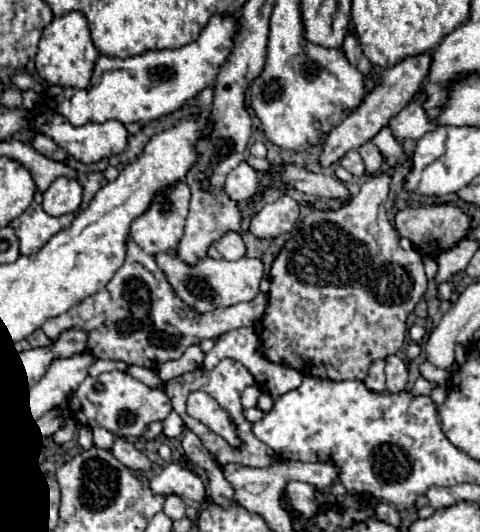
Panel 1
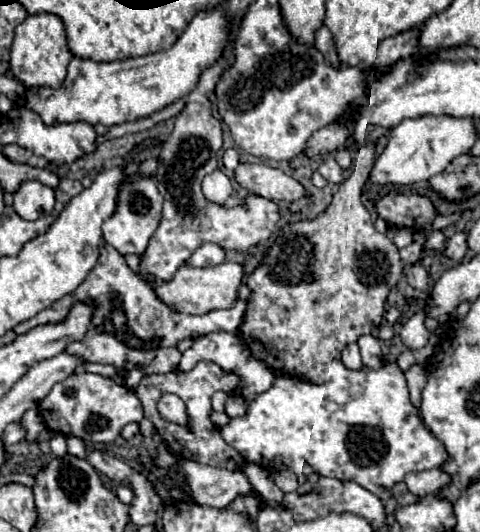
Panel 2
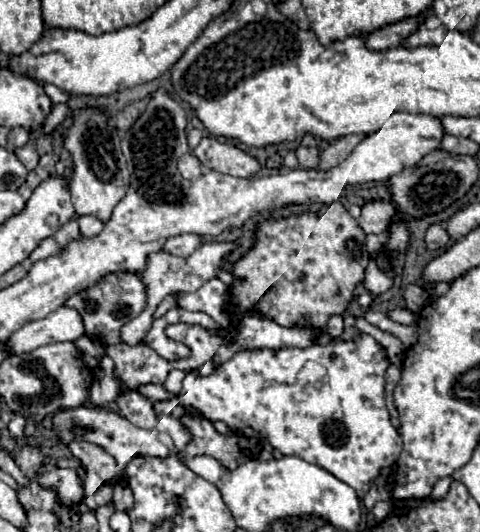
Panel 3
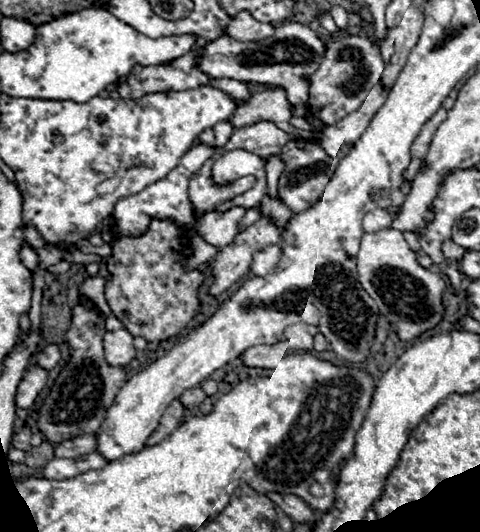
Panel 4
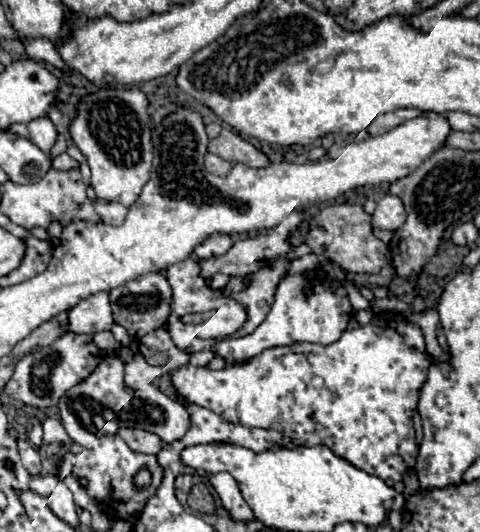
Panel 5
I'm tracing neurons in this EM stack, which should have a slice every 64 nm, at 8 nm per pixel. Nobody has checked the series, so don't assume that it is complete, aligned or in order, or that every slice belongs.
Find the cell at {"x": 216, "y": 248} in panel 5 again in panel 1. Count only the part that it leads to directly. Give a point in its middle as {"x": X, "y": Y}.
{"x": 229, "y": 247}

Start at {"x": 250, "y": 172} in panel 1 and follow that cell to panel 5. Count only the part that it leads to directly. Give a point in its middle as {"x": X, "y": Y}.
{"x": 217, "y": 165}

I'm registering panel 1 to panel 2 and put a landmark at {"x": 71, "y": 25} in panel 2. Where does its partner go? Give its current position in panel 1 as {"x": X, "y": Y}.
{"x": 96, "y": 22}

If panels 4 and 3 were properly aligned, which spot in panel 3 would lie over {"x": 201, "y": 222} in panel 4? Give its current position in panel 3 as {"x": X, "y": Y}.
{"x": 228, "y": 310}

